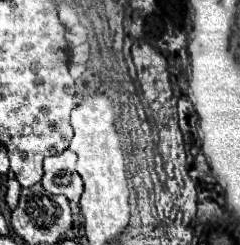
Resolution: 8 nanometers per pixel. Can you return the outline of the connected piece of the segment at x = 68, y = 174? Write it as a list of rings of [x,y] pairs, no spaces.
[[[63,151],[61,155],[45,159],[45,175],[41,179],[45,191],[59,193],[69,199],[71,205],[79,205],[83,193],[83,181],[75,169],[77,155],[73,151]]]

